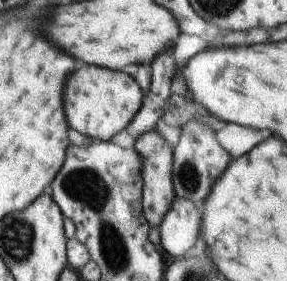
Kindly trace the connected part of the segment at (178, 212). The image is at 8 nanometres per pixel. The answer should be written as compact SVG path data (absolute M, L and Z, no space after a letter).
M172 198L170 210L158 224L160 248L169 259L181 259L190 250L200 232L200 212L197 204L186 198Z

